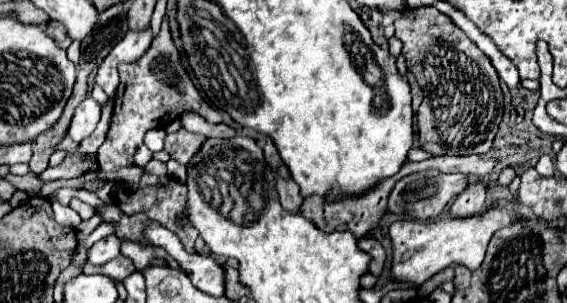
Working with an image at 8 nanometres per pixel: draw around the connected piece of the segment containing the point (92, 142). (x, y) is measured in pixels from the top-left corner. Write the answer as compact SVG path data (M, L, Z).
M110 99L110 103L102 109L102 119L100 119L96 131L80 143L80 151L82 151L82 153L90 153L90 155L96 153L96 149L102 145L102 139L106 137L106 131L108 131L108 125L110 125L110 119L112 119L112 99Z

